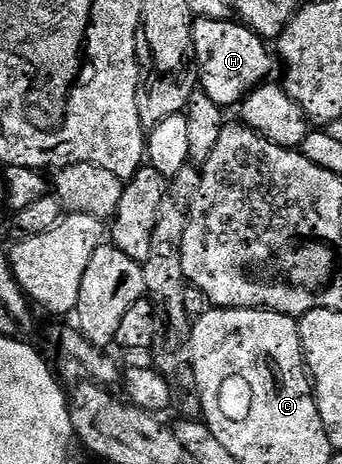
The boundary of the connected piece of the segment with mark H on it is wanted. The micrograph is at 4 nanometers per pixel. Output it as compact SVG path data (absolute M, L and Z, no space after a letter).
M195 18L194 48L196 49L196 71L200 76L200 90L220 108L237 108L255 87L261 87L271 78L270 55L272 59L272 51L271 48L269 51L266 47L269 47L267 40L260 38L255 31L250 30L241 21Z

